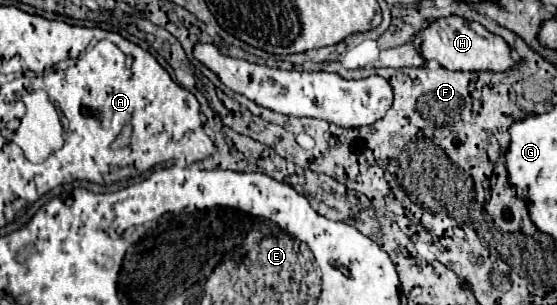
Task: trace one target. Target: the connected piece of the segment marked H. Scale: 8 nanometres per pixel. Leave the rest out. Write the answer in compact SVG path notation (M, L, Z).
M448 16L448 18L440 18L436 22L432 22L432 26L420 30L420 34L416 34L420 38L420 44L416 46L418 54L428 62L428 60L436 60L440 62L440 66L448 68L448 70L492 70L492 72L504 72L516 66L516 60L512 60L510 56L510 48L508 44L488 32L482 24L478 22L468 22L466 18L460 16Z

